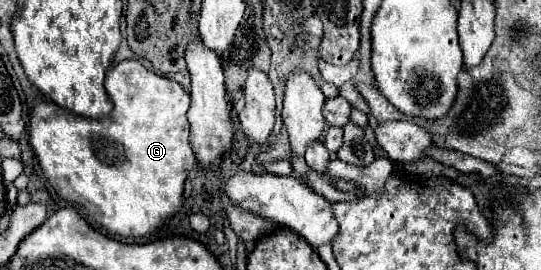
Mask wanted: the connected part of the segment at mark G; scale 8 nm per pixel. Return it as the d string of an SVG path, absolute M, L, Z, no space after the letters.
M124 60L116 66L112 66L106 74L106 90L108 90L108 96L112 98L114 102L114 110L108 118L104 120L90 120L90 118L78 118L58 106L54 106L52 102L38 102L32 112L30 112L30 144L34 148L34 154L48 178L48 182L52 184L52 188L56 190L58 196L62 196L64 200L68 200L72 206L76 206L80 212L88 214L88 222L96 224L98 228L102 228L108 236L116 238L116 240L122 240L122 242L144 242L144 240L150 240L154 238L180 210L182 210L182 194L184 194L184 182L188 178L188 172L196 166L196 160L194 160L194 154L192 154L192 148L190 148L190 142L188 142L188 136L190 136L190 124L188 124L188 118L186 118L186 112L190 108L190 94L176 82L176 80L170 80L170 78L162 78L150 70L146 70L138 60Z

